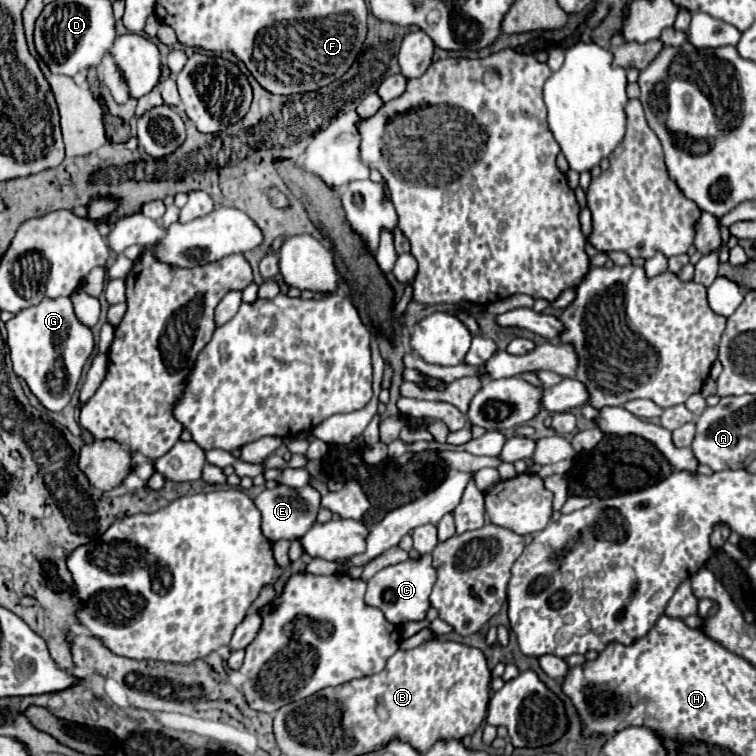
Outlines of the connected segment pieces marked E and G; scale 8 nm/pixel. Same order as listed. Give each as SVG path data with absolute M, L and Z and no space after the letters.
M276 485L272 489L264 489L254 499L254 503L262 513L262 533L272 543L280 541L280 539L294 541L294 539L304 537L304 533L316 523L316 515L318 515L318 509L320 509L320 493L312 485L306 485L302 489Z
M68 297L44 299L40 305L22 309L6 323L6 329L14 373L28 383L30 391L46 409L62 411L68 405L82 375L82 367L92 353L92 329L76 319Z

